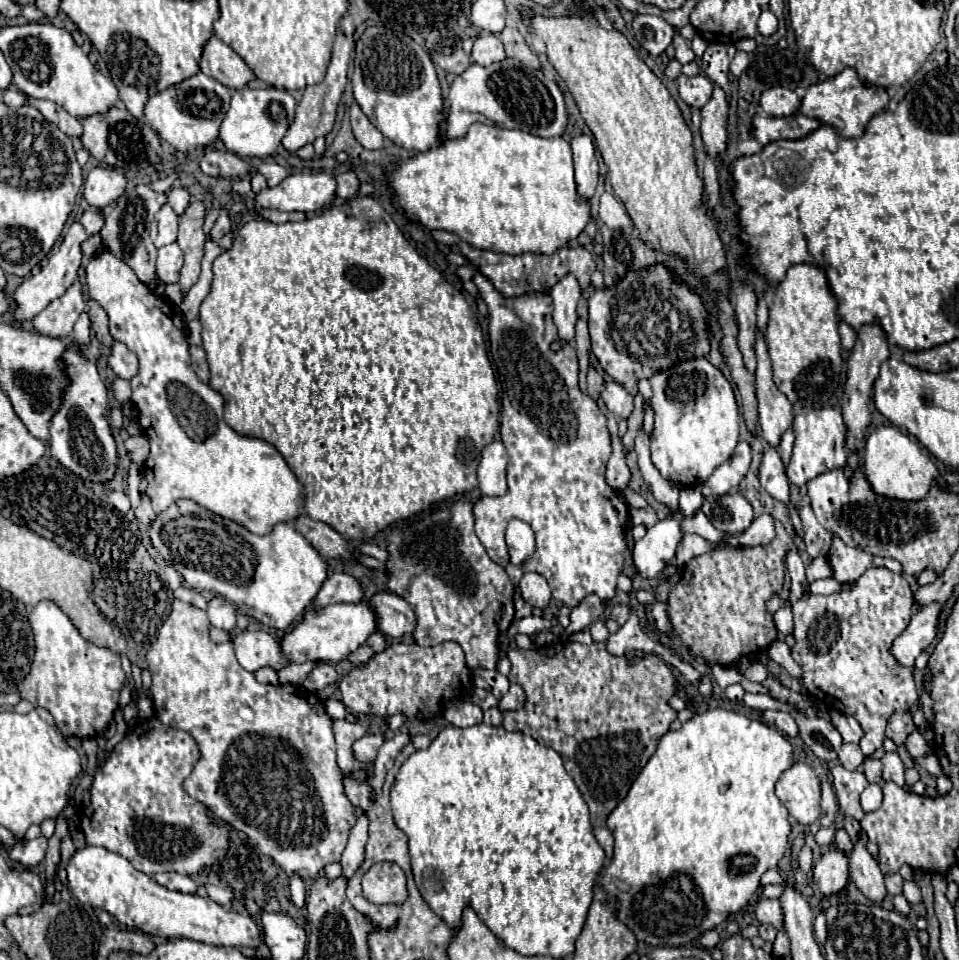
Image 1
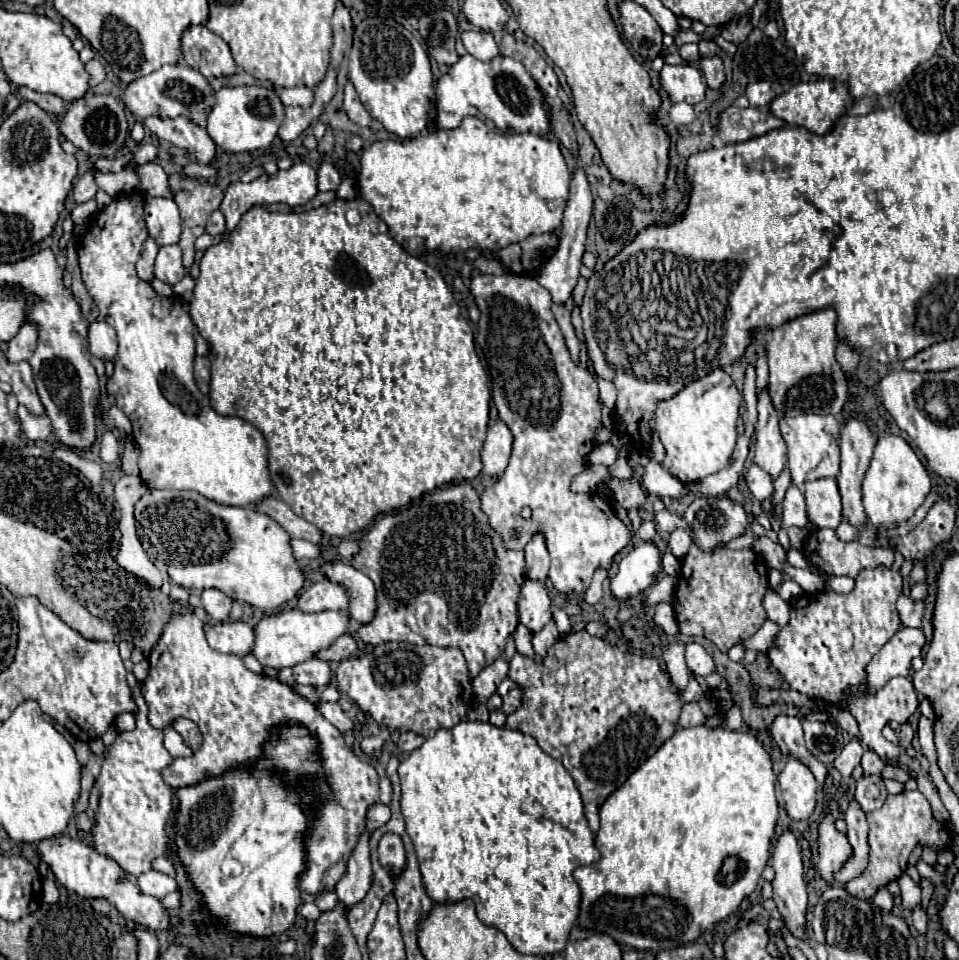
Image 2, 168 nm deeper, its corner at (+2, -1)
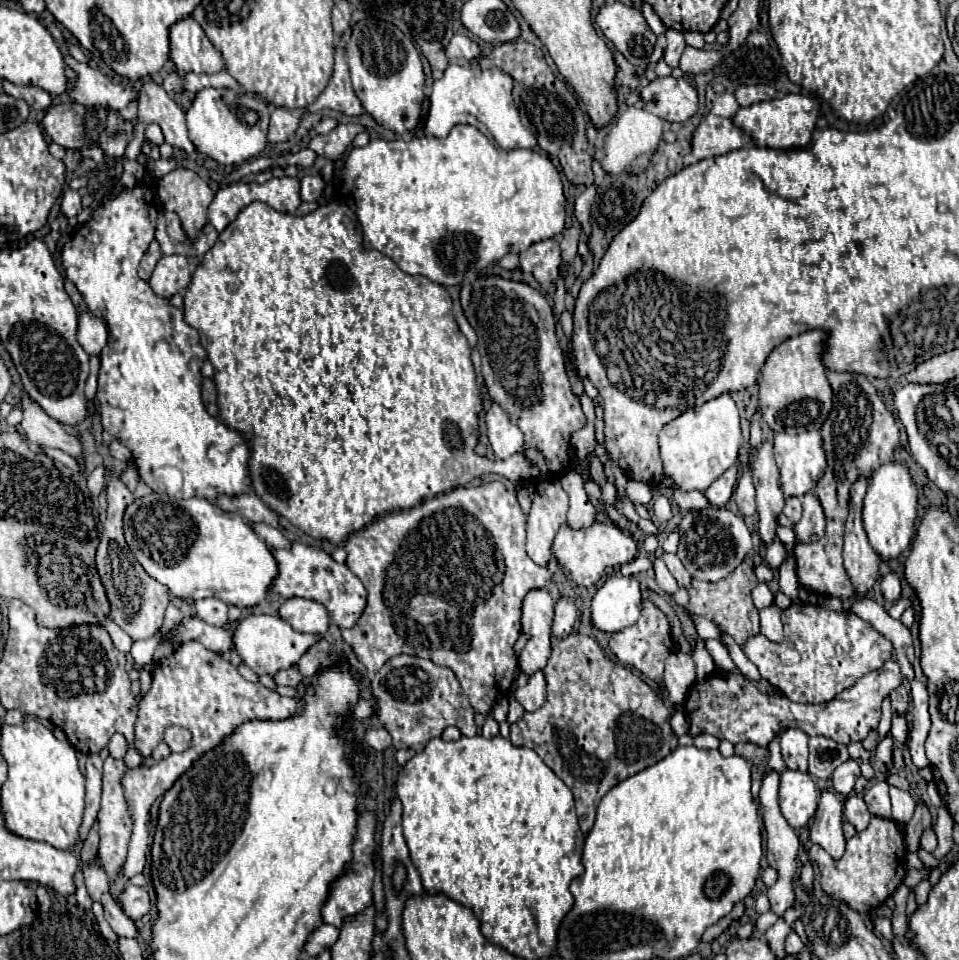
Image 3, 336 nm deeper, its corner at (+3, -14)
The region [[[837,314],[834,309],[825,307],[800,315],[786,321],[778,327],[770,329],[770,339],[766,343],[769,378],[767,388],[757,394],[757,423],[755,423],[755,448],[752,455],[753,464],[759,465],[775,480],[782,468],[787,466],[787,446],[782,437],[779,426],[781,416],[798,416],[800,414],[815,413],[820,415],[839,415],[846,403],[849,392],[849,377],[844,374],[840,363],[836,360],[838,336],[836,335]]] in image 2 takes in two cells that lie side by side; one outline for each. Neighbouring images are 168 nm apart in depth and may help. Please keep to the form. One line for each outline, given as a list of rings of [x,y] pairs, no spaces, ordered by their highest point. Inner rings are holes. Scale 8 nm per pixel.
[[[825,307],[770,329],[770,339],[766,343],[769,366],[767,388],[779,417],[806,413],[841,417],[850,392],[849,377],[836,360],[839,342],[836,321],[836,311]]]
[[[768,388],[757,394],[757,423],[755,423],[755,448],[753,464],[759,465],[775,480],[787,466],[787,446],[779,426],[779,416],[772,404]]]

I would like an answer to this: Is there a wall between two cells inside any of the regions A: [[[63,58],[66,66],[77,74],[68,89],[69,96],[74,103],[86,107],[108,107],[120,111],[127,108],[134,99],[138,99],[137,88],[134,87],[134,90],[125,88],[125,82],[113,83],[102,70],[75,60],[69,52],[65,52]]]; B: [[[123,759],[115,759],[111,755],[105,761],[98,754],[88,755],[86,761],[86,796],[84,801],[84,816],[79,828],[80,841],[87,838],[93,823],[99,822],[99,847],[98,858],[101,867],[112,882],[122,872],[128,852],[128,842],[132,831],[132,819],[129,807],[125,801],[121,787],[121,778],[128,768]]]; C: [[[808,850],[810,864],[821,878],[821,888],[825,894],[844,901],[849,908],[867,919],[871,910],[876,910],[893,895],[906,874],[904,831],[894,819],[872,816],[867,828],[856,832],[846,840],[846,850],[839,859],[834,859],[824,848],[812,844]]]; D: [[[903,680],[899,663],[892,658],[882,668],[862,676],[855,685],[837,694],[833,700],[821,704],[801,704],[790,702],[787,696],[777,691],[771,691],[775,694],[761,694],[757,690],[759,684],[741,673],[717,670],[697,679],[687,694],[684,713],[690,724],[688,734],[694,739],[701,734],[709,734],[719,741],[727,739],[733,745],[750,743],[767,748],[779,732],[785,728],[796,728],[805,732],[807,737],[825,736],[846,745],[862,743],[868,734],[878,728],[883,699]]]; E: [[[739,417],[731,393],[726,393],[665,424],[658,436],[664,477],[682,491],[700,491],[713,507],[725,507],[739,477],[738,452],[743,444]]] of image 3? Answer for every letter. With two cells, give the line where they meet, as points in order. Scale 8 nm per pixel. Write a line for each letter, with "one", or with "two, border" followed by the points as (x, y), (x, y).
A: one
B: two, border (104, 761), (101, 776), (101, 795), (96, 819)
C: one
D: one
E: two, border (736, 465), (734, 464), (729, 467), (703, 492)

